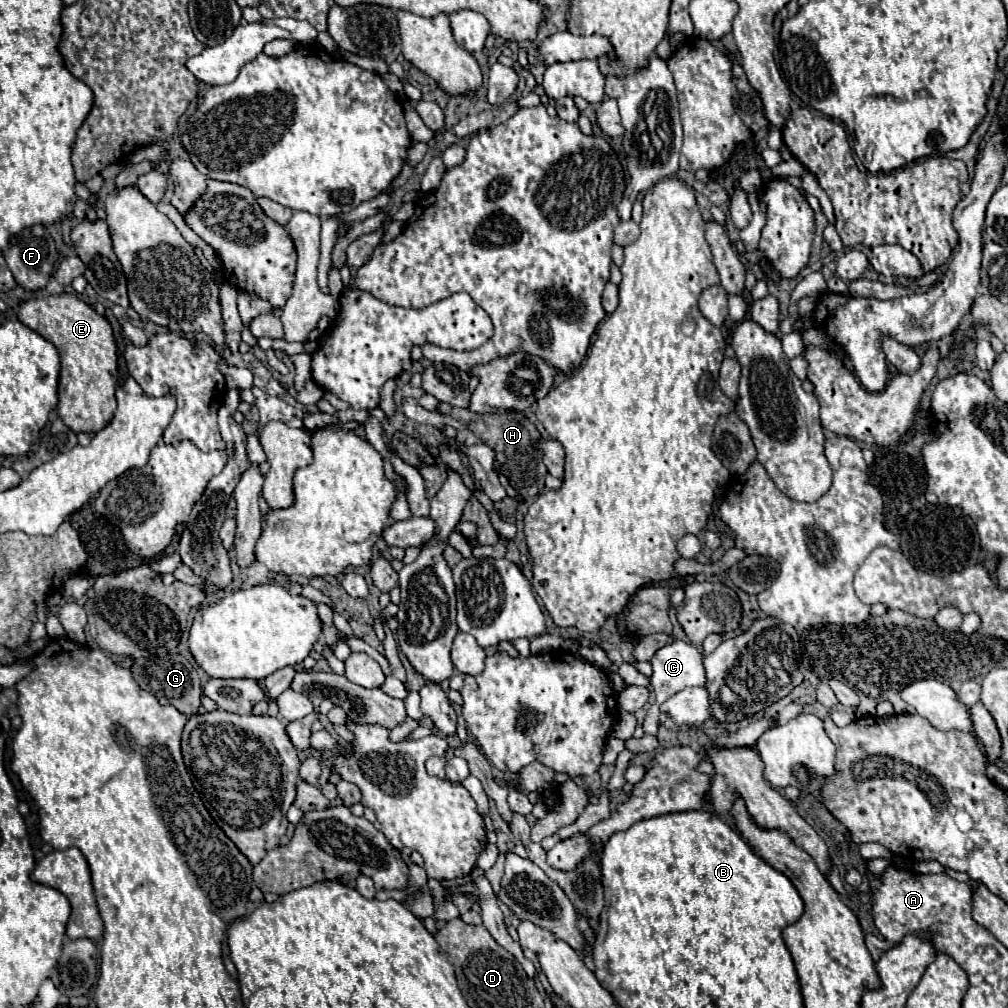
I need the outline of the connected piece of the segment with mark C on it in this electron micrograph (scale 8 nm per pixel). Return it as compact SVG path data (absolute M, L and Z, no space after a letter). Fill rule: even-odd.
M675 639L673 643L663 645L653 655L651 665L651 685L657 697L657 705L665 703L671 695L685 687L705 687L701 651L691 643Z

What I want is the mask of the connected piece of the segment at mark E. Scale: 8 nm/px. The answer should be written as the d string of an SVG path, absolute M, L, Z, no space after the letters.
M63 293L57 297L29 299L21 303L19 321L29 329L51 341L61 357L59 375L59 405L57 415L65 421L73 433L97 433L111 419L117 409L117 345L113 329L105 317L95 313L79 297Z

